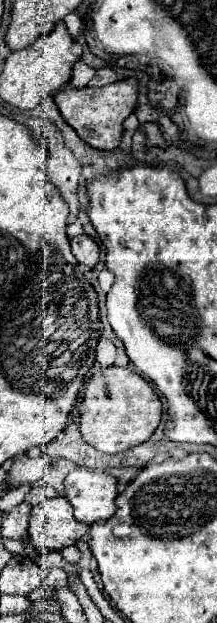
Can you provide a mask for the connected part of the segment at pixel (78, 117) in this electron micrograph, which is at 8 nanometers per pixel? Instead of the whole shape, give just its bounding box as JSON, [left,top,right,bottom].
[54,78,138,150]

